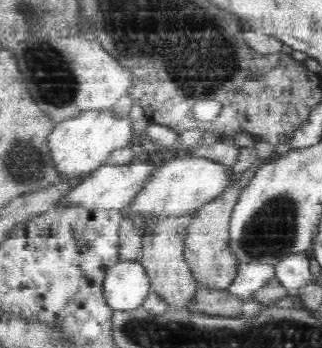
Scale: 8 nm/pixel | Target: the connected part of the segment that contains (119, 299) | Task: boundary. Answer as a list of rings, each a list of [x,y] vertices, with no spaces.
[[[119,259],[104,279],[106,302],[117,310],[135,309],[142,305],[149,293],[151,282],[139,259]]]

